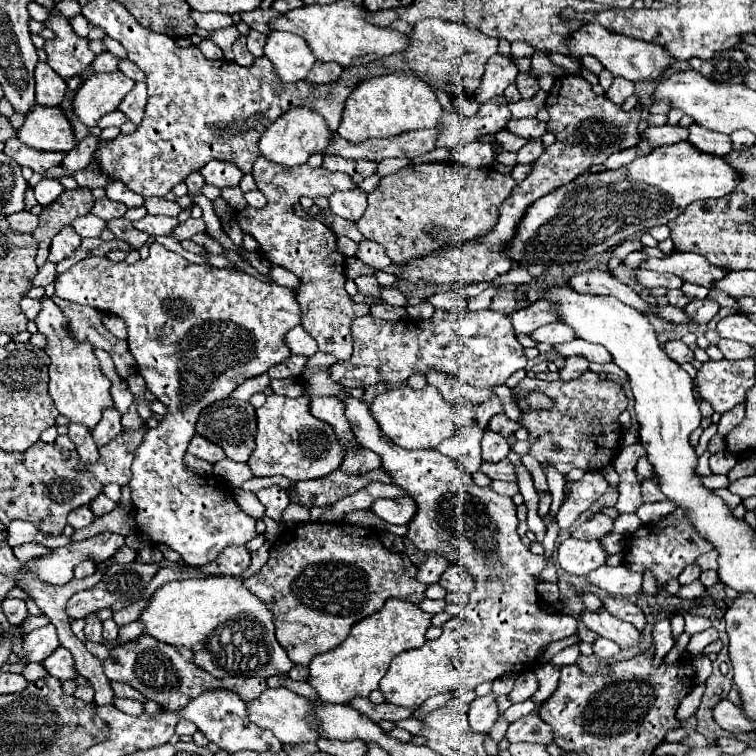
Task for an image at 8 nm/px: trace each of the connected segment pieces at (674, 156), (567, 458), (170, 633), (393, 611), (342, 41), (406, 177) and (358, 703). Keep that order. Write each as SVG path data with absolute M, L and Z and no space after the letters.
M687 141L657 147L649 155L631 161L619 173L625 179L623 183L629 183L619 185L619 193L615 189L615 175L611 171L601 171L593 175L583 173L575 181L535 201L523 217L517 237L513 239L513 247L509 251L511 259L523 263L523 267L531 263L551 265L583 261L585 257L607 251L629 237L645 233L645 229L653 225L667 225L671 219L681 215L689 203L723 197L739 183L737 171L721 157L707 155L697 147L691 147Z
M585 371L579 379L573 381L553 381L545 383L539 379L525 377L517 389L521 391L533 391L539 389L545 395L549 395L555 401L555 407L551 411L523 411L521 425L529 429L529 437L539 437L537 443L531 447L531 455L541 463L553 463L559 473L569 473L571 469L579 467L587 471L591 463L611 463L615 451L619 449L621 439L621 425L619 425L619 413L627 407L627 397L621 391L621 385L615 381L603 381L597 373Z
M213 577L213 579L183 579L169 581L159 587L149 605L141 611L139 621L145 625L143 635L151 635L161 643L169 643L175 647L187 647L193 651L193 663L207 673L223 679L223 677L263 677L267 679L274 675L287 674L293 663L283 653L283 647L275 641L275 625L273 615L265 603L261 603L249 589L243 587L241 581L233 577Z
M389 599L377 613L361 619L353 625L349 637L329 653L317 655L309 663L307 683L327 703L347 705L355 697L369 697L371 691L379 689L379 681L389 669L393 657L403 651L419 649L427 643L425 631L431 627L431 615L421 611L417 605L403 599Z
M335 1L331 5L303 5L289 13L271 19L271 31L287 31L303 37L311 47L317 61L333 61L341 67L363 65L375 59L381 59L391 53L403 51L407 47L407 37L387 29L375 27L363 19L363 9L353 5L351 1Z
M443 161L443 163L425 163L425 165L407 165L393 175L381 179L379 187L367 195L367 211L357 221L357 229L365 239L371 239L385 247L387 255L395 265L409 261L411 257L427 255L431 249L439 249L443 245L459 247L459 243L467 243L479 235L491 231L497 221L499 205L511 195L511 189L517 181L511 175L503 175L493 167L459 167L459 163Z
M355 699L355 703L349 703L349 705L355 707L357 711L363 711L375 723L379 723L379 721L393 721L395 723L401 719L409 719L413 715L413 711L405 711L403 707L395 707L391 703L373 705L369 699Z

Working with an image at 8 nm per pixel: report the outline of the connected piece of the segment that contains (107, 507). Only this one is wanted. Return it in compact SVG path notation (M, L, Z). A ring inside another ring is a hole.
M105 493L97 495L97 497L89 503L89 509L93 511L93 515L95 515L95 517L101 517L101 515L105 515L105 513L113 511L115 507L117 507L117 503L115 503L115 501L111 501Z

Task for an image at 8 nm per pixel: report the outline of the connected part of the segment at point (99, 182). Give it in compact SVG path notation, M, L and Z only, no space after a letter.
M91 169L77 171L77 173L73 173L73 177L75 177L75 181L79 183L79 187L87 187L87 189L95 189L95 187L103 187L103 189L105 189L105 187L109 185L107 175L95 173L95 171L91 171Z

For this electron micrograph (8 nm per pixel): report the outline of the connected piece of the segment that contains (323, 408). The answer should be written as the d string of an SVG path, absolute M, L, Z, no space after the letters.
M309 395L309 409L317 419L323 419L325 423L331 423L335 427L335 433L339 435L339 441L345 445L355 445L349 421L345 417L345 403L337 397L319 397Z

